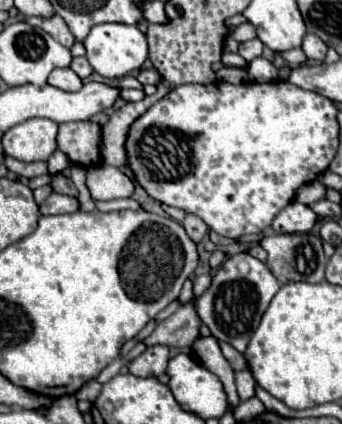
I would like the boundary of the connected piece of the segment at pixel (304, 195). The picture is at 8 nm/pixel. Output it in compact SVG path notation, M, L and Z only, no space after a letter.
M314 180L314 182L308 182L306 186L302 186L296 194L296 200L302 202L302 204L314 204L318 200L324 200L326 198L326 186L320 182L320 180Z

